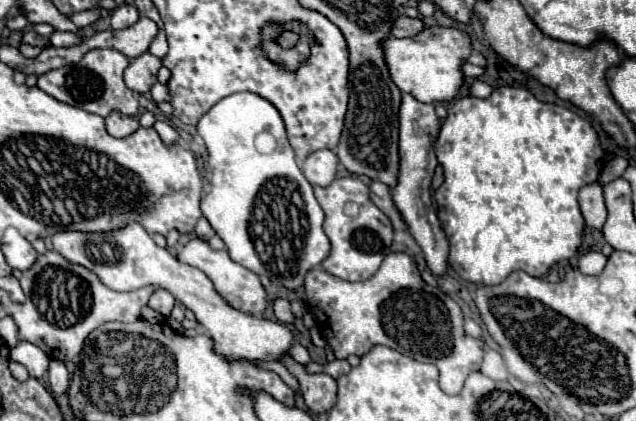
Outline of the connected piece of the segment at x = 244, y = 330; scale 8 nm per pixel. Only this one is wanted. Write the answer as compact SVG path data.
M130 221L126 227L116 229L114 233L82 233L82 231L62 231L52 235L54 251L66 257L72 263L78 263L94 271L104 285L114 291L134 291L144 285L154 285L170 291L180 303L184 303L200 321L200 325L214 339L216 353L226 359L270 359L278 361L288 353L294 337L288 327L278 321L260 319L242 311L232 309L216 291L212 281L196 267L180 263L166 249L158 247L154 239L146 233L140 223Z

